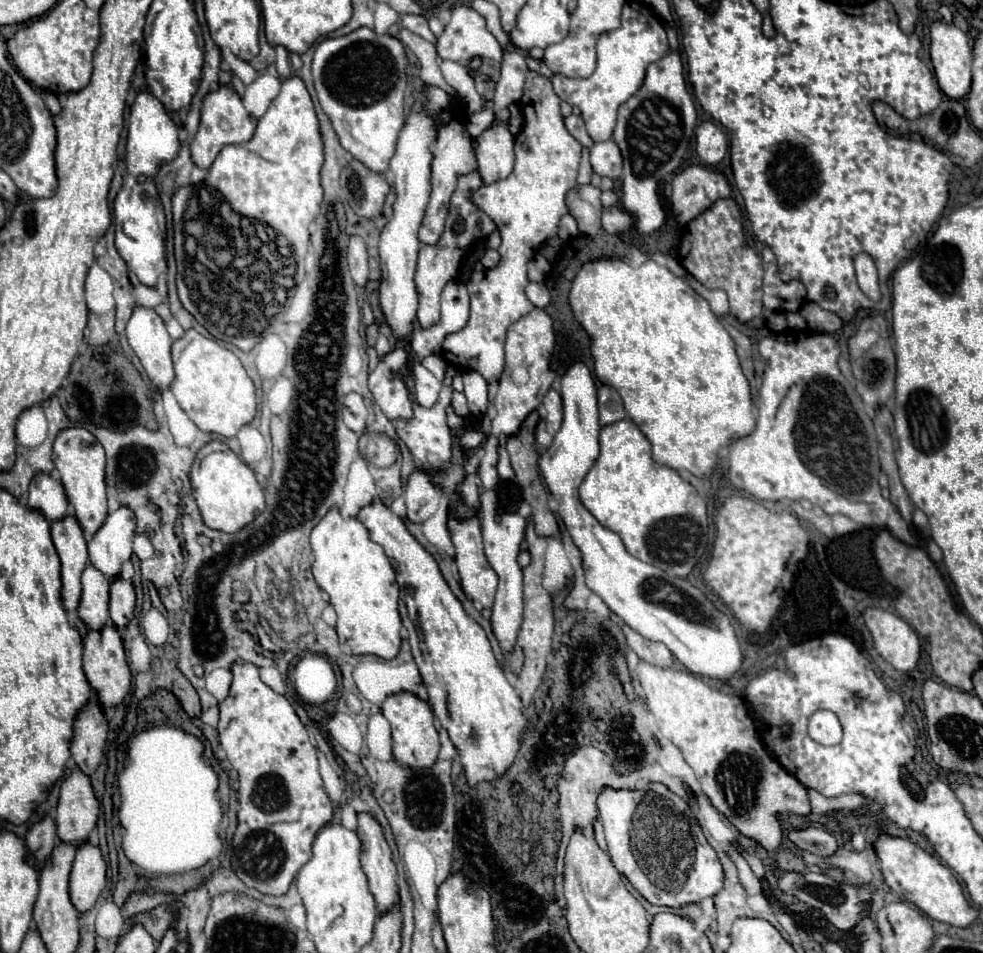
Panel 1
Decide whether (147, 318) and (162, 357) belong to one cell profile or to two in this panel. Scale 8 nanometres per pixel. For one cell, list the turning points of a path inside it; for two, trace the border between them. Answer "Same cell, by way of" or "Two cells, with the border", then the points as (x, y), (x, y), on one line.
Same cell, by way of (154, 340)

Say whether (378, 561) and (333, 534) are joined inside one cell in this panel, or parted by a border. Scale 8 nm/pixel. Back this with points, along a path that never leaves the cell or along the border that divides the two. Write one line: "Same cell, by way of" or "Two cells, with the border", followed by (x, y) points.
Same cell, by way of (355, 550)

